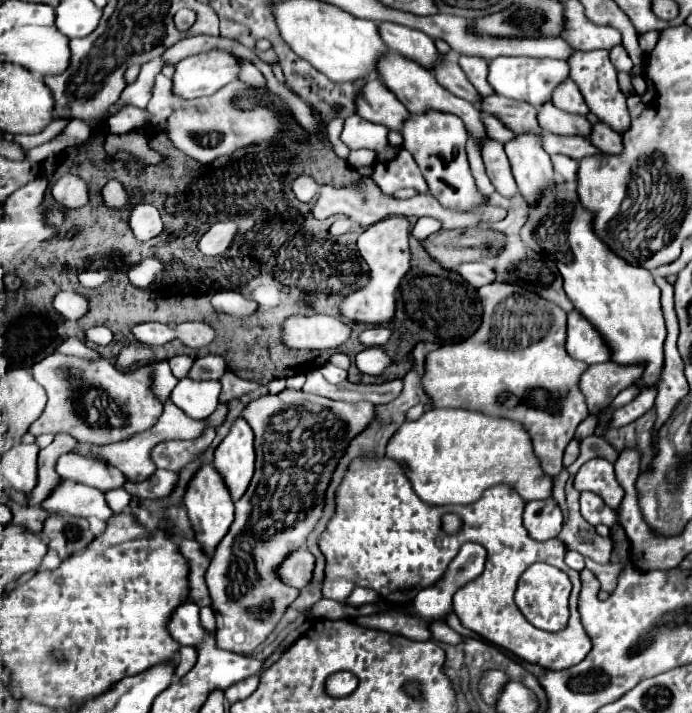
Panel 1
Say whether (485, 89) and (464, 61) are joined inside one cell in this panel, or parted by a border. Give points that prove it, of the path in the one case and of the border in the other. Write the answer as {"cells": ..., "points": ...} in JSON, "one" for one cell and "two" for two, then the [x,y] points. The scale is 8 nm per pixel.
{"cells":"one","points":[[474,80],[477,70]]}

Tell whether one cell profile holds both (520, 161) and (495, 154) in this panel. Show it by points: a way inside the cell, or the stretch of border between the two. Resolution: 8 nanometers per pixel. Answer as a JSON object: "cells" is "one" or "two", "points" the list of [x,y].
{"cells":"two","points":[[504,143],[504,148],[507,157],[510,161],[511,169],[516,184],[518,185],[518,192]]}

